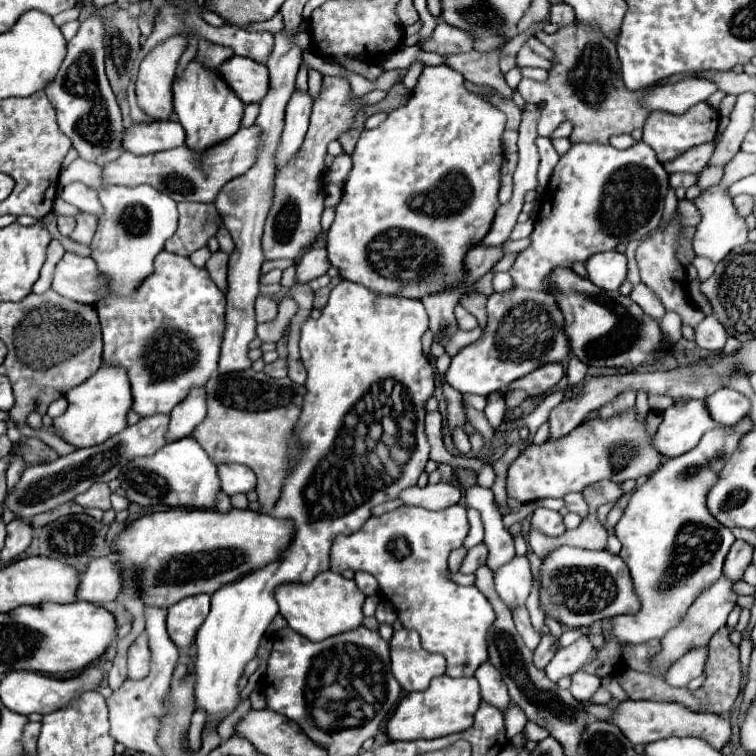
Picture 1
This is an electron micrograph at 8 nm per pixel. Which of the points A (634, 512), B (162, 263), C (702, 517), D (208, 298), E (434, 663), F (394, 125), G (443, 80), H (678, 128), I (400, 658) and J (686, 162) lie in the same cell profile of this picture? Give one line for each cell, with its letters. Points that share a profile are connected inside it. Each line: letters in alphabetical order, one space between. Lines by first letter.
A C
B D
E I
F G
H
J

